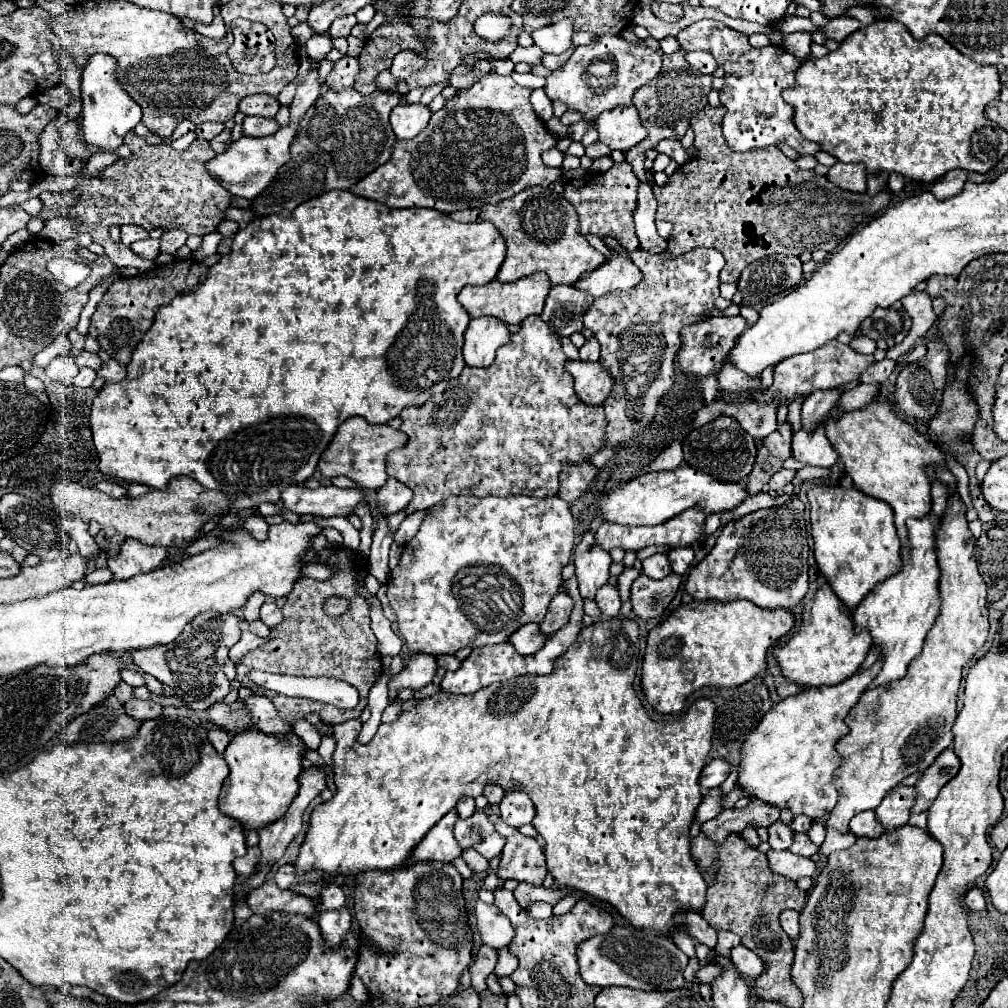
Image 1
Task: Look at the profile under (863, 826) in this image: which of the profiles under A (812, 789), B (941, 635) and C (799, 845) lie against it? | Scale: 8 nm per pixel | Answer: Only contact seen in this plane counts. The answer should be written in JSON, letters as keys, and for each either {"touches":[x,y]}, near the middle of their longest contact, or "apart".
{"A":"apart","B":{"touches":[855,815]},"C":"apart"}

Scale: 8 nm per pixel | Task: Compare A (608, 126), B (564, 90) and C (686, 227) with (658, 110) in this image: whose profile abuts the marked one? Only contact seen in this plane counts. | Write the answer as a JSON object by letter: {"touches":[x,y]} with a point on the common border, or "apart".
{"A":{"touches":[642,125]},"B":{"touches":[649,79]},"C":{"touches":[696,113]}}

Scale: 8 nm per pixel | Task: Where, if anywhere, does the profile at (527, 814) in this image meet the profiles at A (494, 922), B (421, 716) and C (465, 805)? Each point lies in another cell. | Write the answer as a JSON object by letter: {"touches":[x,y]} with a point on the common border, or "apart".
{"A":"apart","B":{"touches":[528,797]},"C":"apart"}

